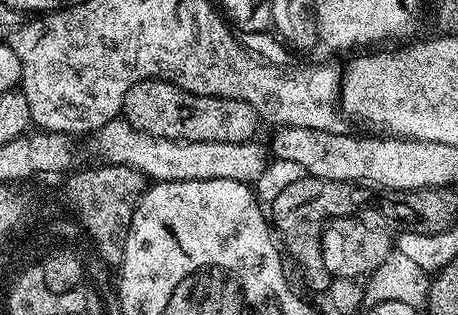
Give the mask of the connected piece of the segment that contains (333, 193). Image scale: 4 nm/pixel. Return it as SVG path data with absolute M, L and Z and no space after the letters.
M304 174L301 182L293 182L269 206L269 220L277 233L278 241L293 263L299 267L303 280L319 294L326 293L333 279L325 270L325 258L321 250L321 238L329 220L339 216L354 216L367 200L368 189L358 183L345 181L325 181L316 176Z

